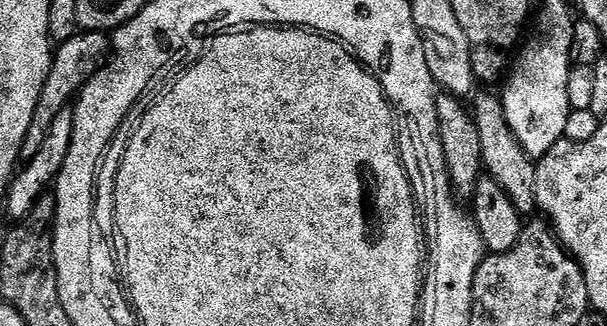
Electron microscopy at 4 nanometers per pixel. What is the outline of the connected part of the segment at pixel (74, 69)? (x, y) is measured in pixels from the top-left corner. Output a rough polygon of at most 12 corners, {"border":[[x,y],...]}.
{"border":[[78,30],[53,60],[23,141],[39,153],[47,129],[111,54],[103,31]]}

